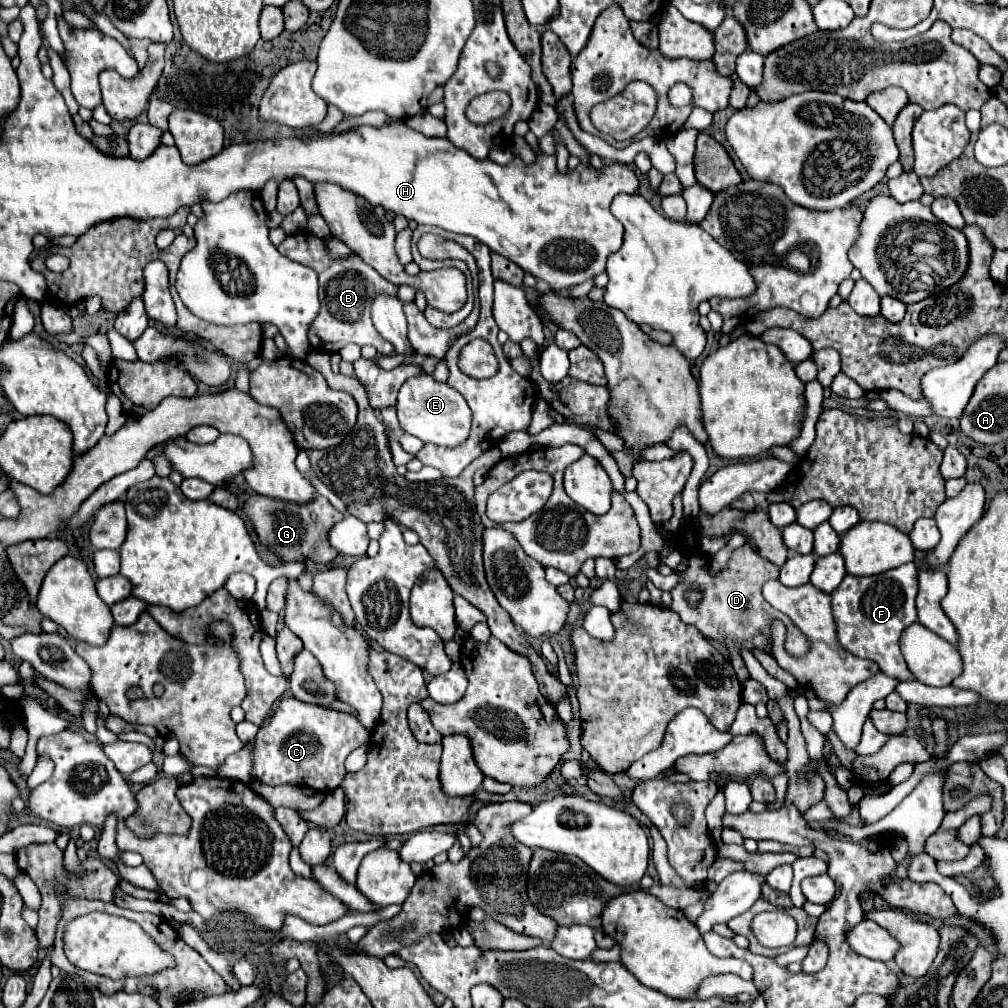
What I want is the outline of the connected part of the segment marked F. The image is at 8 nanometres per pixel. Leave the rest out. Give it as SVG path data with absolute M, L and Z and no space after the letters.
M906 563L872 577L846 575L838 589L832 593L832 615L836 623L838 643L856 657L878 663L882 673L898 681L916 681L900 653L896 639L896 631L904 631L904 627L916 621L916 575L918 569L914 567L914 563Z

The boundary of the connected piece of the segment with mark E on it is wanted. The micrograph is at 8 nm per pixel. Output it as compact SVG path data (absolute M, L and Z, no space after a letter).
M422 371L418 375L420 377L410 377L400 387L398 403L396 403L400 427L406 433L422 439L424 443L434 443L444 447L462 445L470 437L470 427L472 427L472 411L468 403L456 389L436 381L430 373Z

